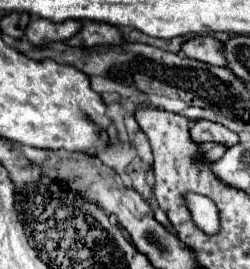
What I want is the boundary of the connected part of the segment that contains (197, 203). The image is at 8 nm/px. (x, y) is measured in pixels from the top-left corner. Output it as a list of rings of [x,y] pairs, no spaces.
[[[185,193],[185,207],[189,215],[193,217],[193,223],[205,233],[205,235],[215,235],[221,231],[221,221],[217,213],[217,205],[203,195],[197,193]]]

